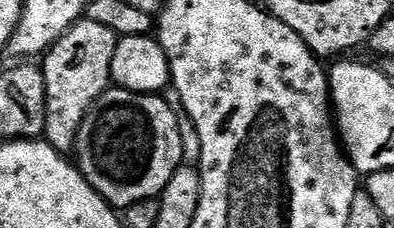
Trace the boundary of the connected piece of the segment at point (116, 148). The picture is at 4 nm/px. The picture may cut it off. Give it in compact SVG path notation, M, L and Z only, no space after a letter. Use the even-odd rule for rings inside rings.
M112 86L101 98L97 98L97 102L81 122L81 130L73 149L74 163L96 194L116 210L133 206L133 202L145 202L162 196L165 186L169 186L169 178L173 178L177 169L184 167L180 113L175 113L163 98L159 94L130 92L128 88Z

